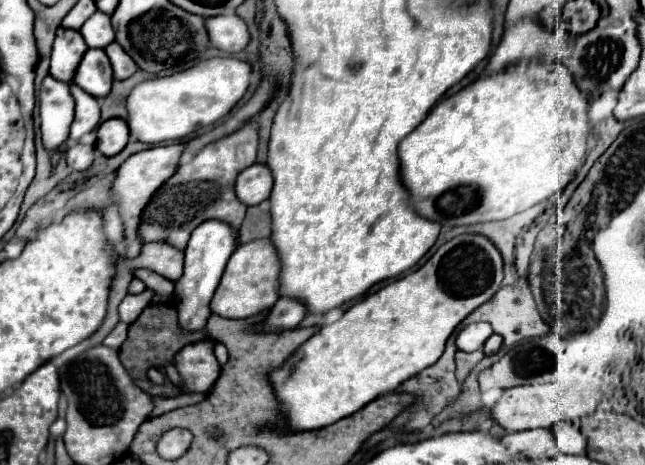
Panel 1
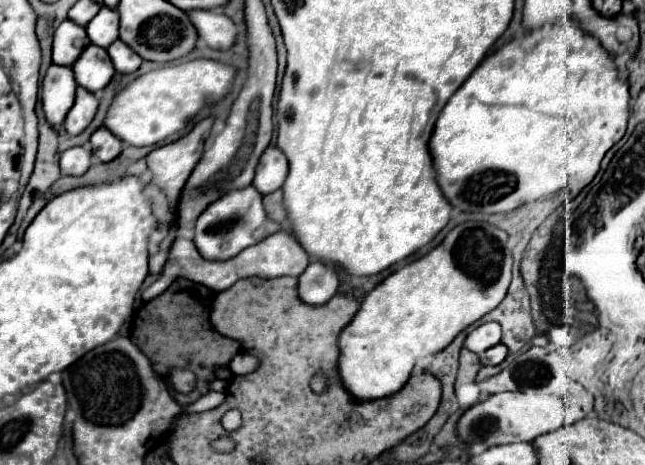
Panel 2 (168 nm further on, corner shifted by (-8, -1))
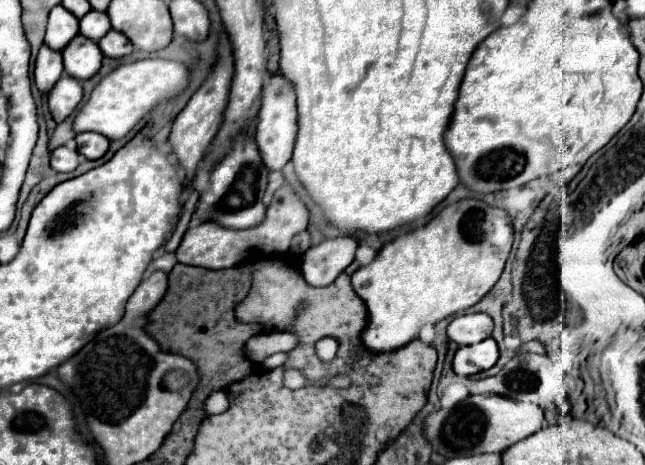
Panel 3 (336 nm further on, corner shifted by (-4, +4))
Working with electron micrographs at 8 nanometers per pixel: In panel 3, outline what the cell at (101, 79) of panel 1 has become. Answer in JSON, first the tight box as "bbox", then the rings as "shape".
{"bbox":[64,34,102,80],"shape":[[[78,34],[64,50],[64,70],[68,76],[76,78],[76,80],[88,80],[92,78],[100,66],[102,66],[102,52],[98,48],[98,44],[90,38],[84,38],[82,34]]]}

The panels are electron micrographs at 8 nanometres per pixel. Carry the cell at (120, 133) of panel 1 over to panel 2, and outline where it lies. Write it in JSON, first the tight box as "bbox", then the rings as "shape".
{"bbox":[90,127,122,163],"shape":[[[100,127],[98,131],[92,133],[90,143],[92,143],[92,153],[102,163],[108,163],[108,161],[116,159],[122,151],[122,141],[116,139],[112,133],[108,133],[108,129],[104,129],[104,127]]]}

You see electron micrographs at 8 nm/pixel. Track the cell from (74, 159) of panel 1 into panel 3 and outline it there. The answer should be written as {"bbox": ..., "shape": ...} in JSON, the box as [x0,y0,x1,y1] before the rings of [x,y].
{"bbox":[52,146,80,172],"shape":[[[60,146],[52,152],[52,168],[56,172],[72,172],[80,164],[78,150],[70,150],[68,146]]]}

